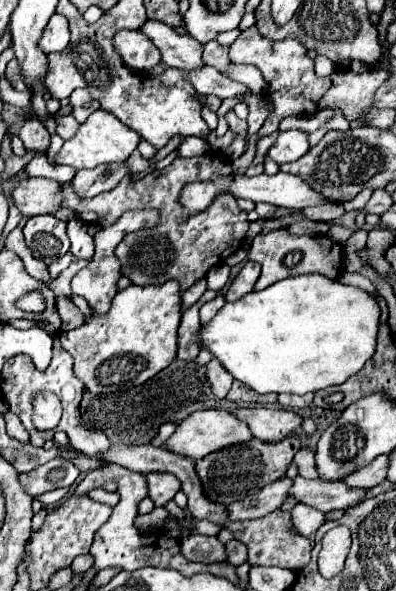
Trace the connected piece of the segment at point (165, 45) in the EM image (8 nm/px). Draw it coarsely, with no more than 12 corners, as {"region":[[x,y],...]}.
{"region":[[159,20],[141,32],[161,50],[163,64],[203,66],[201,44]]}

